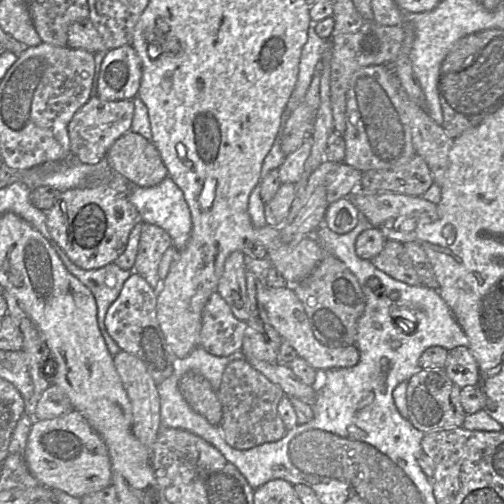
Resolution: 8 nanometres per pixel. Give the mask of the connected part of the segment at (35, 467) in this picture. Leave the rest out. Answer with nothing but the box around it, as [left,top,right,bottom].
[24,410,112,498]

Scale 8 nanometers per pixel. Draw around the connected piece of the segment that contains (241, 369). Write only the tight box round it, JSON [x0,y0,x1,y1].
[216,360,288,450]

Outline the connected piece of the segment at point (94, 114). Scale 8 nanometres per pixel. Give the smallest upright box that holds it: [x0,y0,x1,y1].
[68,95,134,164]

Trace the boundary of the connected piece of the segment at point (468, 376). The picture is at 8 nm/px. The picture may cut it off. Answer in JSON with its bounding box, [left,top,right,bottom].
[444,346,478,389]

